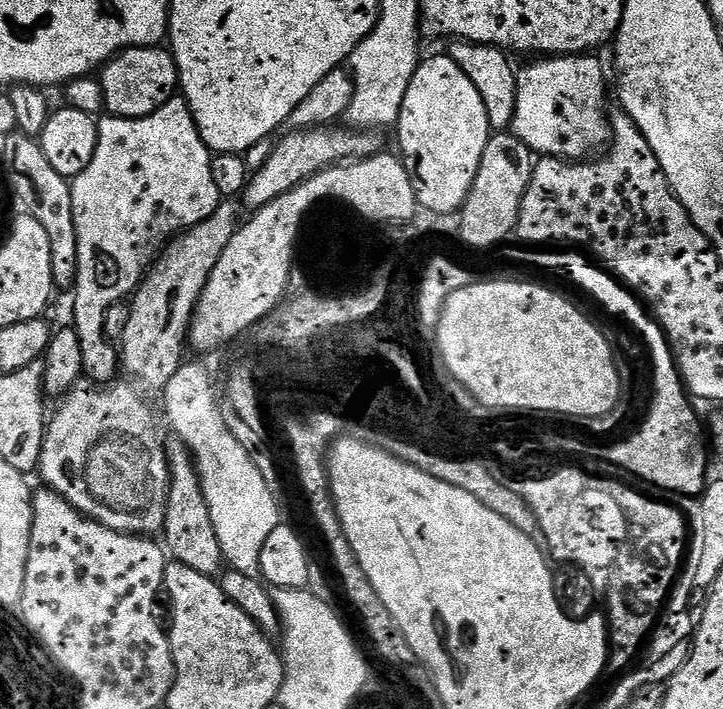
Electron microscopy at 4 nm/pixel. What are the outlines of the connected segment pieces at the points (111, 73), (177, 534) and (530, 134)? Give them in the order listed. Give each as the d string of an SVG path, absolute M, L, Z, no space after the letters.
M163 47L130 48L113 56L98 72L100 94L104 98L107 115L122 118L142 118L158 110L174 95L177 95L180 76L176 72L176 60L171 51Z
M174 444L168 452L168 468L170 470L170 494L166 496L164 527L165 549L175 563L190 566L190 570L198 570L198 574L213 578L221 575L226 561L218 546L217 535L206 506L205 494L201 488L199 473L195 463L183 445Z
M577 54L533 60L536 60L533 64L516 72L516 105L510 129L512 135L540 158L580 162L599 153L610 140L610 116L607 111L604 113L604 68L599 58L596 54Z

